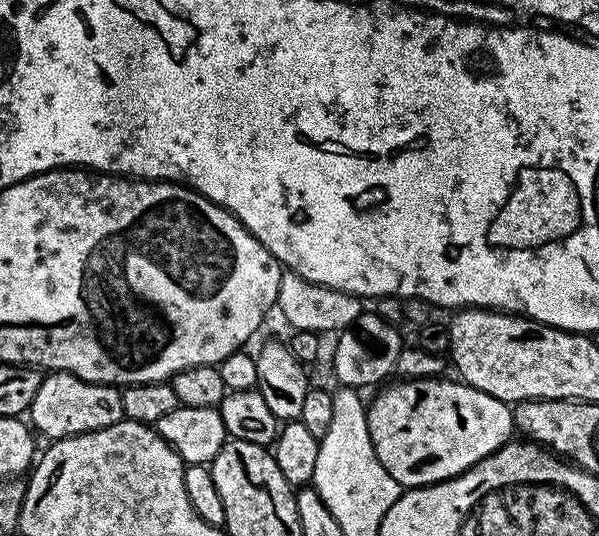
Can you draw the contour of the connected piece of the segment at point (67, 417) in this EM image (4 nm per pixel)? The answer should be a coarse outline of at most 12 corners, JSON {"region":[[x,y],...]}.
{"region":[[43,375],[28,409],[50,442],[116,426],[115,385]]}

